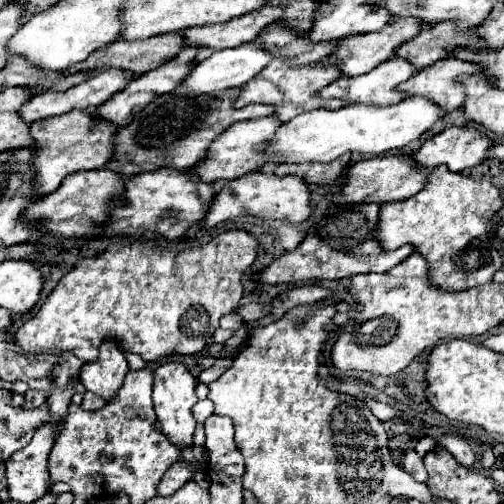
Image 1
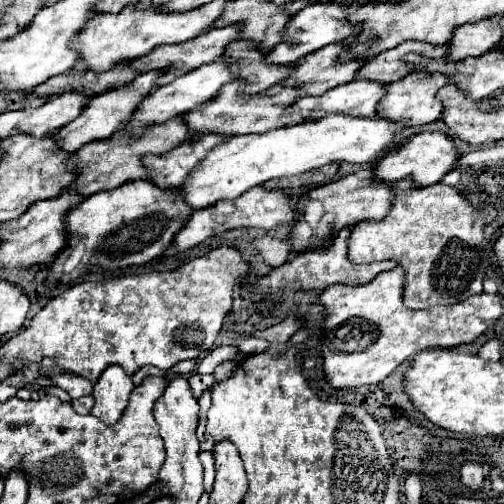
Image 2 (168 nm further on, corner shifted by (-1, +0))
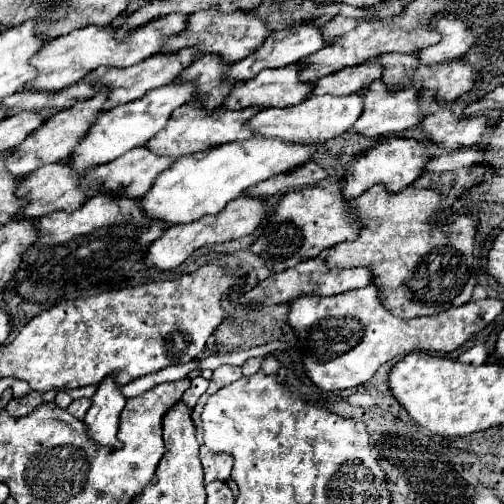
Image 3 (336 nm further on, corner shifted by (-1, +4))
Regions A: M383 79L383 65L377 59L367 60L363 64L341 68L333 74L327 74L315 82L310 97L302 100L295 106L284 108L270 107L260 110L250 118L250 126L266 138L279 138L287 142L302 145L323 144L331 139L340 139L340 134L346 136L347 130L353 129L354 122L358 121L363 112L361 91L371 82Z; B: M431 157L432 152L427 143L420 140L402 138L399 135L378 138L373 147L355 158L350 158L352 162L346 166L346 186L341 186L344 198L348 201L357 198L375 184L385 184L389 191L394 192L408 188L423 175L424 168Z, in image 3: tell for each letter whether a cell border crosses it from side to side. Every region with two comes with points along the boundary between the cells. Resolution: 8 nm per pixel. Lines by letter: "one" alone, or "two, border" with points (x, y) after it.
A: two, border (360, 93), (356, 91), (342, 95), (332, 95), (329, 93), (312, 95)
B: one

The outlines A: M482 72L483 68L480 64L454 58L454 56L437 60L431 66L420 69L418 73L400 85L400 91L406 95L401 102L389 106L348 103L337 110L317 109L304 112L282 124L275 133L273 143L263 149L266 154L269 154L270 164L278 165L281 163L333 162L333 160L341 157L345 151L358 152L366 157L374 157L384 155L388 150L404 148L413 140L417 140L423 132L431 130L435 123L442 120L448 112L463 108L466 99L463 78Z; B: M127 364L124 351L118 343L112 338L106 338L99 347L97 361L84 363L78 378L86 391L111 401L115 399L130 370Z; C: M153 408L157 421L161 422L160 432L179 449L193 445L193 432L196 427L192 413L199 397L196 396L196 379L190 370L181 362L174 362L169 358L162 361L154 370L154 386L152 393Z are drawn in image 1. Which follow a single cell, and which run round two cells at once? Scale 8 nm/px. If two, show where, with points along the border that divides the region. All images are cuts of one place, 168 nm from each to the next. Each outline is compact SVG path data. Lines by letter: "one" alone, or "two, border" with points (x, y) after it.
A: two, border (406, 97), (410, 95), (428, 97), (447, 112)
B: one
C: one

